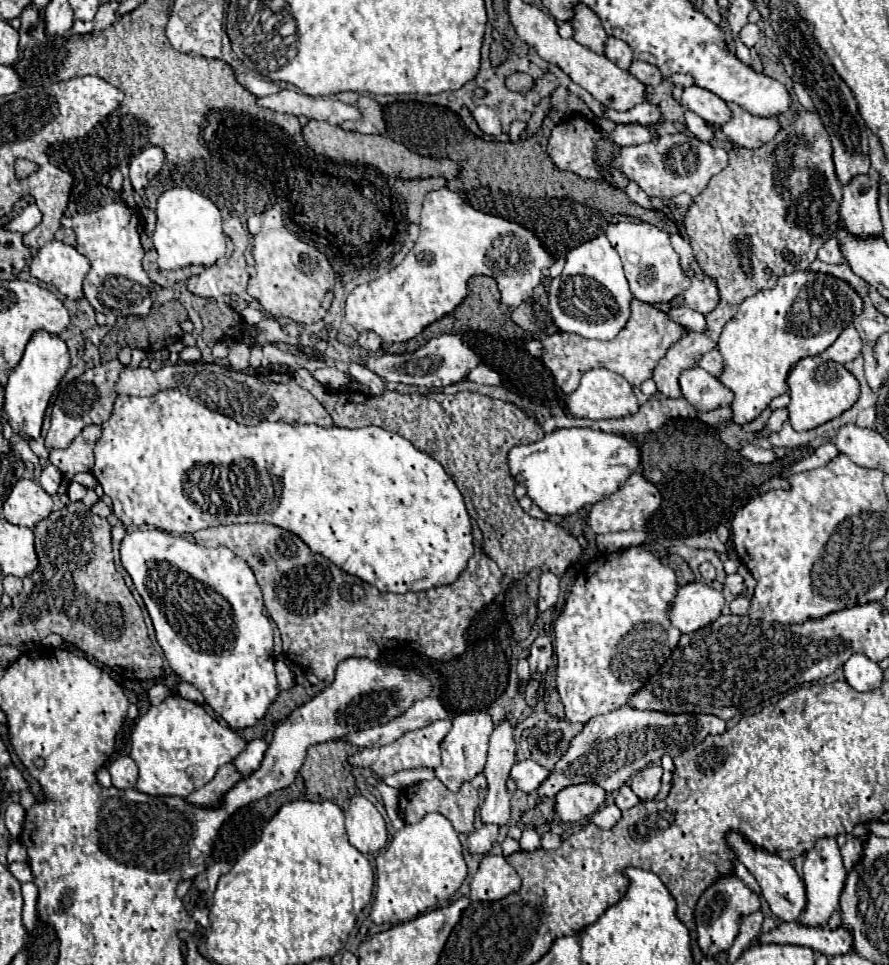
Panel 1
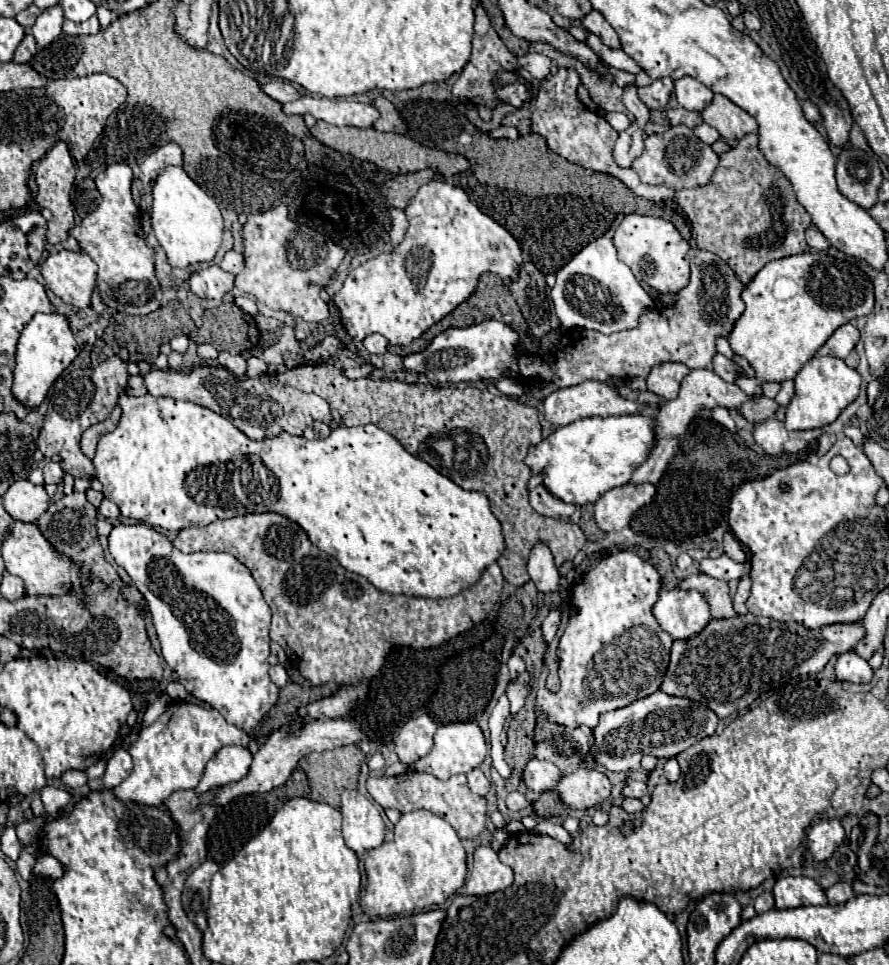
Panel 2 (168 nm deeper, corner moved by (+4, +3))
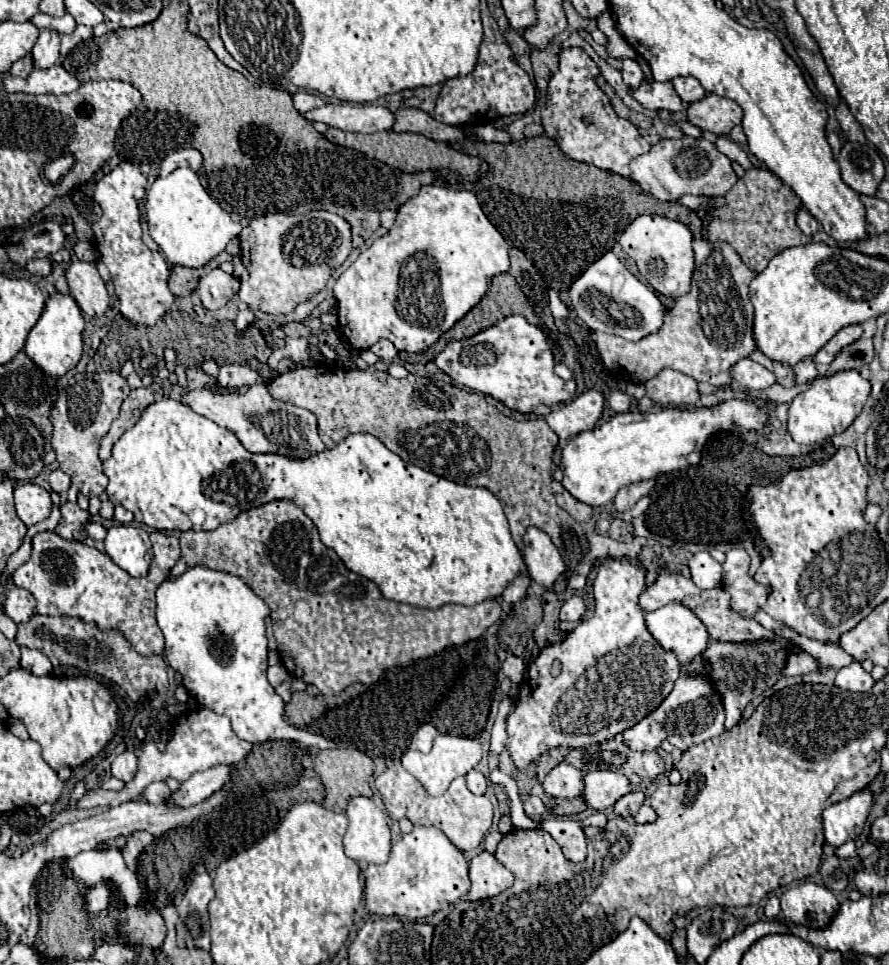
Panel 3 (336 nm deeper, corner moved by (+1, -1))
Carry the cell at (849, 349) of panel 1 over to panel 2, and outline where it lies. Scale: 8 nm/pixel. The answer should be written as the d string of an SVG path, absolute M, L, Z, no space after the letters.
M846 323L842 327L838 327L838 331L832 333L832 337L818 349L818 357L838 357L838 359L844 359L858 343L860 339L860 333L858 329L852 325L852 323Z

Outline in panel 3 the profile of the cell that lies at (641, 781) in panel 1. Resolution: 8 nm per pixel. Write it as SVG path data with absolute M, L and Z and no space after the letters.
M631 791L631 793L623 795L623 797L613 805L613 811L615 811L617 815L621 815L621 817L633 817L633 815L639 811L639 807L643 805L643 801L645 801L645 793L643 793L643 791Z

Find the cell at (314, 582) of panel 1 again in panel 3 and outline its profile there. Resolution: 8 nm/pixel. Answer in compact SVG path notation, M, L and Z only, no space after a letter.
M285 501L243 511L235 521L223 523L213 531L185 531L179 537L179 543L181 559L171 569L171 575L181 575L185 567L201 563L245 579L245 583L271 607L273 631L283 665L297 679L315 685L325 697L341 693L353 683L373 685L391 667L405 667L413 661L431 657L445 647L479 639L501 617L501 603L497 599L487 599L473 607L447 603L435 611L385 599L373 581L349 571L337 553L321 543L313 521L305 517L299 507Z

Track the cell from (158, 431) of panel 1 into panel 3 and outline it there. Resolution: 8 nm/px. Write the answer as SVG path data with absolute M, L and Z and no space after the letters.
M165 397L161 401L151 403L139 417L139 421L127 429L121 439L113 445L113 453L111 457L103 463L103 471L109 477L109 485L107 485L107 495L109 501L113 505L123 505L127 511L131 511L135 515L137 523L145 523L151 529L157 531L211 531L217 529L223 523L233 521L239 513L261 507L265 503L271 501L291 501L297 507L301 507L301 511L315 523L321 541L325 543L325 547L333 549L341 561L345 563L345 567L357 575L363 575L367 579L371 579L383 593L385 599L397 601L397 603L407 603L413 607L425 607L425 609L437 609L445 603L457 603L457 605L477 605L485 599L495 599L503 593L505 583L513 581L513 577L517 577L519 573L525 573L525 561L519 553L519 549L515 547L511 533L509 533L509 525L503 513L503 507L499 503L499 499L491 493L485 491L485 487L465 487L465 485L457 485L453 481L447 481L443 477L437 477L425 469L419 469L411 463L405 463L399 455L395 455L393 451L389 451L377 437L369 435L369 433L353 433L347 439L343 439L341 443L337 443L333 449L325 449L317 455L311 455L307 459L291 459L285 455L277 455L277 453L249 453L241 441L225 427L219 427L215 421L197 415L191 407L183 405L181 401L175 401L171 397Z

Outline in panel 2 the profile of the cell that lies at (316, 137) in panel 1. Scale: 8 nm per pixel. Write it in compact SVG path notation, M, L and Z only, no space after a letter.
M318 121L310 133L324 145L340 151L340 153L350 153L358 159L370 161L390 173L412 173L412 171L420 171L430 167L434 173L440 173L444 177L451 178L456 173L462 173L470 167L468 159L462 155L454 155L454 153L446 153L446 151L438 151L438 149L430 149L426 145L420 145L418 141L406 137L406 135L398 135L398 133L380 133L370 129L358 129L358 127L334 127L326 121Z

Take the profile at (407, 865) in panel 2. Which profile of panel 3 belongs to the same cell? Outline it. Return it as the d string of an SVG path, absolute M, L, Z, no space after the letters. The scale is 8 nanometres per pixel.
M417 825L417 827L413 827L411 833L401 835L401 841L397 841L397 843L393 845L387 863L383 863L383 865L369 865L369 867L365 869L365 907L369 909L369 913L379 915L379 917L399 917L399 919L411 919L411 921L415 921L415 919L425 919L431 917L431 915L437 913L437 911L447 909L451 903L455 903L459 897L463 897L463 895L469 891L469 875L467 875L467 873L469 873L469 865L467 865L463 853L461 853L461 851L447 839L447 835L445 835L441 829L431 827L431 825L429 825L429 827L421 827L421 825Z

